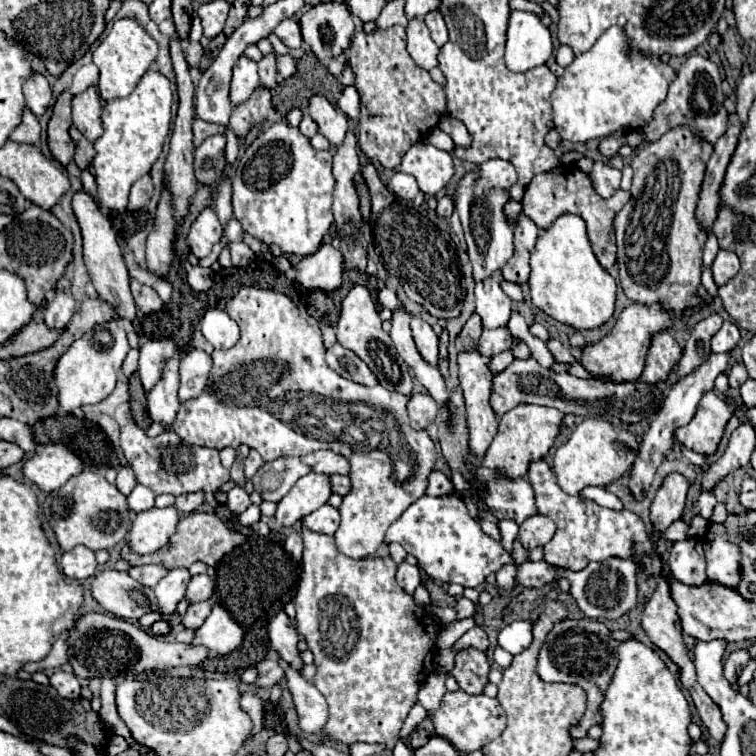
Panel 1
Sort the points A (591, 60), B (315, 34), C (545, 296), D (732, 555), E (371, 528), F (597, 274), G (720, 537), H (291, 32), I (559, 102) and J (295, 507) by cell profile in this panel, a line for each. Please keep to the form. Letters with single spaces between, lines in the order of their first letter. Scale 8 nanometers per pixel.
A I
B
C F
D G
E
H
J

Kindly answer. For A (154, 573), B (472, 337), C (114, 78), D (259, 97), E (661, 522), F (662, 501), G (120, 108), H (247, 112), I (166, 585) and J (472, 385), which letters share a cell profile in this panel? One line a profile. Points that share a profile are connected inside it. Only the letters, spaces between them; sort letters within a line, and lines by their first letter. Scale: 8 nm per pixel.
A
B
C
D H
E F
G
I
J

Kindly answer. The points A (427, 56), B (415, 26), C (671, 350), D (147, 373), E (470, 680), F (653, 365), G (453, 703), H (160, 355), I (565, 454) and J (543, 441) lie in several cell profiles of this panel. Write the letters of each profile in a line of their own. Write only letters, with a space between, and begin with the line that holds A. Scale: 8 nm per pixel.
A B
C F
D H
E
G
I
J

